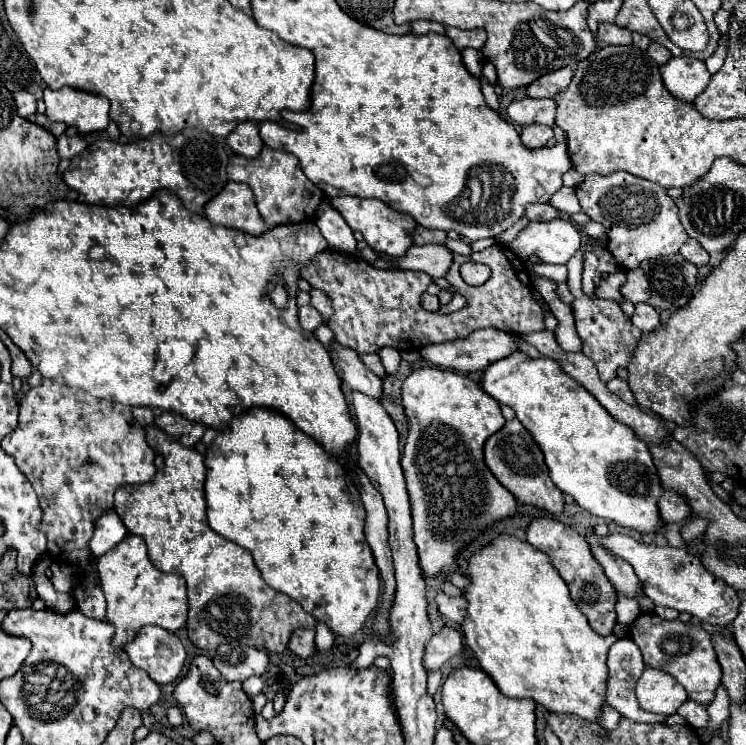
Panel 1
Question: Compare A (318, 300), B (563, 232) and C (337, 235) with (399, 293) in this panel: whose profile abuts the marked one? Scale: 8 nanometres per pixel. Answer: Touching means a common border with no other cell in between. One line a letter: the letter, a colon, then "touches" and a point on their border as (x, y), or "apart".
A: touches (330, 300)
B: touches (514, 253)
C: touches (340, 251)

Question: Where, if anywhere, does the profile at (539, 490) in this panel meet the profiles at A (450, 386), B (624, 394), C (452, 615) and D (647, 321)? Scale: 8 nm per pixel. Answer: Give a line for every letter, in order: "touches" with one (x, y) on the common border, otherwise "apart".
A: touches (492, 471)
B: apart
C: apart
D: apart

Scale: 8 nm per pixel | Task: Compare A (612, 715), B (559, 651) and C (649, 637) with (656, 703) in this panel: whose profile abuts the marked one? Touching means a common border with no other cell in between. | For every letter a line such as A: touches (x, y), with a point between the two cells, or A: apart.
A: apart
B: apart
C: touches (671, 675)

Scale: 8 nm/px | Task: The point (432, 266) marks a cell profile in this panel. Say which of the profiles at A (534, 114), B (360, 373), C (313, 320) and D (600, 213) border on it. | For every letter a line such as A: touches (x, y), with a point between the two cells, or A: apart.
A: apart
B: apart
C: apart
D: apart

